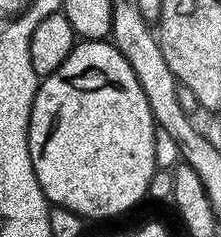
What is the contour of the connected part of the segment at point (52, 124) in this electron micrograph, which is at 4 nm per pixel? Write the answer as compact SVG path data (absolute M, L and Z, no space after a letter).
M85 40L77 43L76 49L54 70L54 74L43 77L36 89L36 97L30 110L30 122L28 123L28 149L30 150L30 162L34 166L34 174L38 178L38 186L44 192L49 205L58 208L69 208L82 217L91 216L116 216L127 208L132 208L140 199L148 196L151 176L158 169L155 162L155 132L156 121L150 114L150 106L146 102L146 94L142 94L142 86L138 86L138 78L134 78L134 70L130 70L130 62L122 58L122 54L108 40Z

